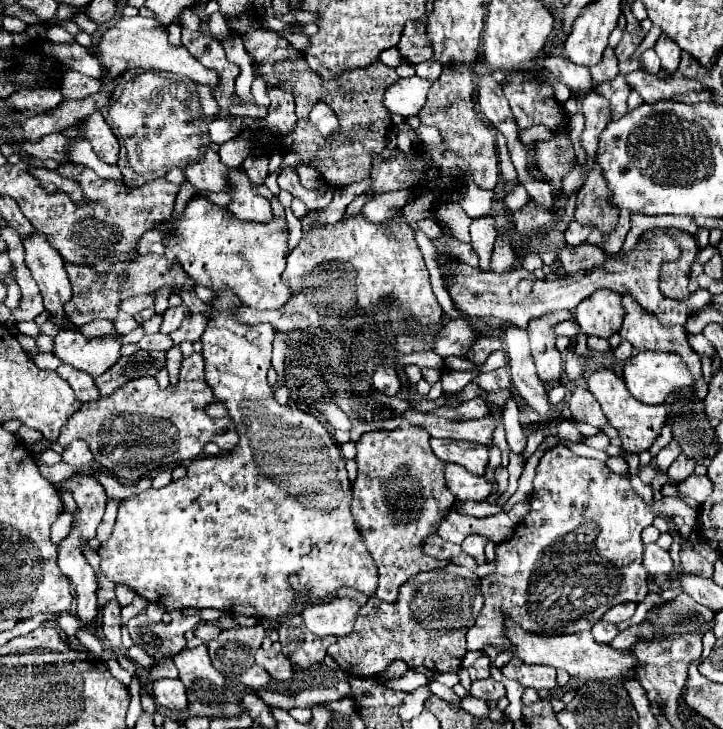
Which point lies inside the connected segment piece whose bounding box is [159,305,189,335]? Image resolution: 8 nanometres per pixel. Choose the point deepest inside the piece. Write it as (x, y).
(174, 316)

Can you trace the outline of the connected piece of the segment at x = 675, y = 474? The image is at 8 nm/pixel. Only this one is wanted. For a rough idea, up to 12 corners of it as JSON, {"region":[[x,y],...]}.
{"region":[[685,455],[671,463],[667,477],[675,483],[693,475],[695,461]]}

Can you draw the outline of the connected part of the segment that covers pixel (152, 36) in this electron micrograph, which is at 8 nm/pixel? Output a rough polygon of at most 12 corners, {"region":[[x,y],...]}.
{"region":[[123,17],[103,31],[97,59],[109,81],[157,69],[209,87],[217,73],[173,47],[157,21]]}

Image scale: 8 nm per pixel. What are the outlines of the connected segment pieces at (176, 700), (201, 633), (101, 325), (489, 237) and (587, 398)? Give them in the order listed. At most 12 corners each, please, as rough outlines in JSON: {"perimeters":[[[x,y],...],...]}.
{"perimeters":[[[179,679],[153,681],[153,699],[159,707],[181,713],[187,707]],[[199,623],[195,637],[203,643],[217,639],[219,629],[215,623]],[[95,319],[76,326],[85,337],[115,337],[113,321]],[[495,217],[471,221],[471,245],[479,255],[479,269],[489,271],[495,243]],[[583,385],[573,391],[569,411],[575,421],[607,425],[597,399]]]}

